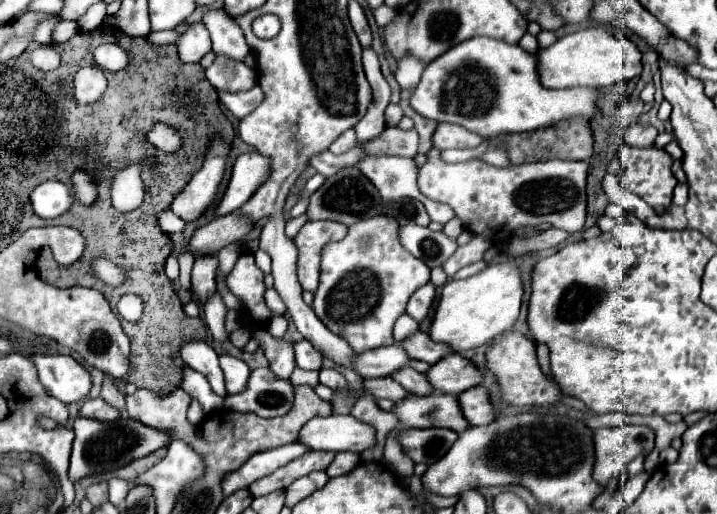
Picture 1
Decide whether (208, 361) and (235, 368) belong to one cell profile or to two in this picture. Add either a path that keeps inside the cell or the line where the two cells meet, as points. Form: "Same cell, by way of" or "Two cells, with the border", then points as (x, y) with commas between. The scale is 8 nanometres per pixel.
Two cells, with the border (219, 356), (219, 364), (222, 368), (222, 371), (224, 372), (226, 391), (228, 392), (228, 395)

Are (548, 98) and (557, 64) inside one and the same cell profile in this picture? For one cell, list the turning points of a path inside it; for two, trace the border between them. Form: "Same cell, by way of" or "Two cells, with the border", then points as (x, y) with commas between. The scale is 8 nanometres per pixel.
Two cells, with the border (536, 54), (537, 72), (539, 75), (539, 80), (540, 83), (546, 89), (567, 89), (576, 87), (596, 89)

